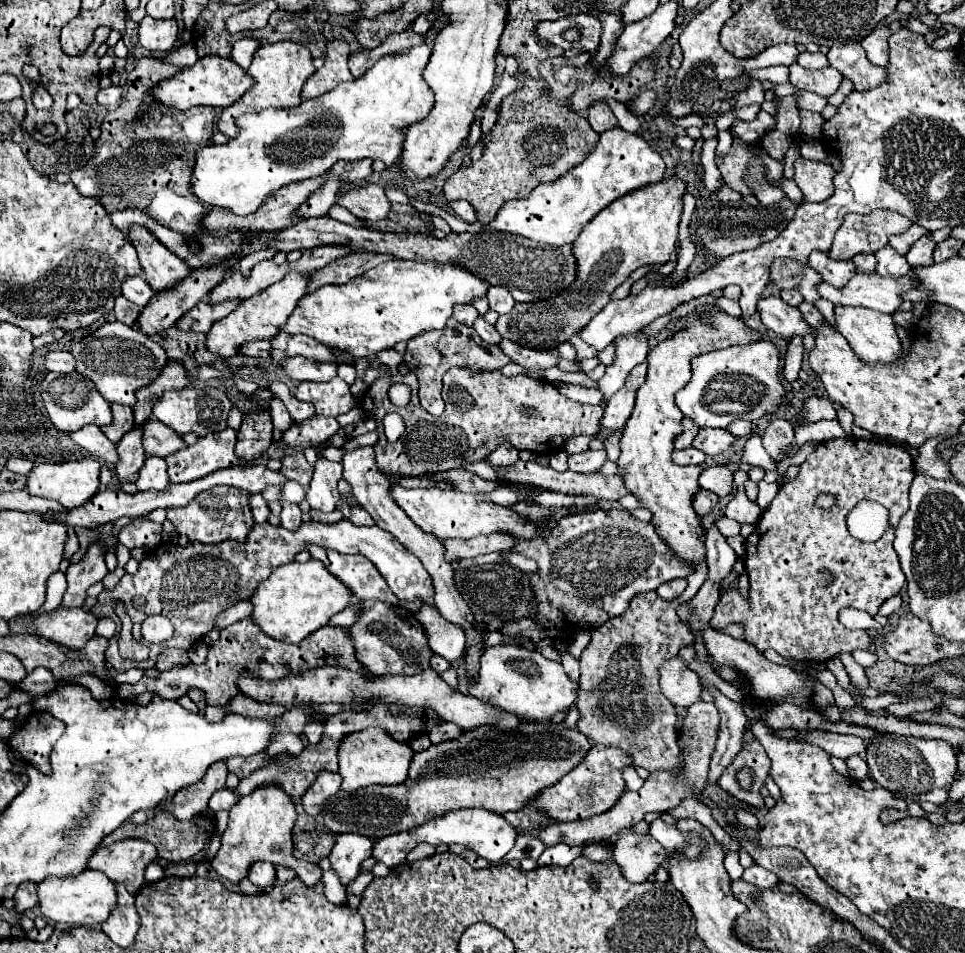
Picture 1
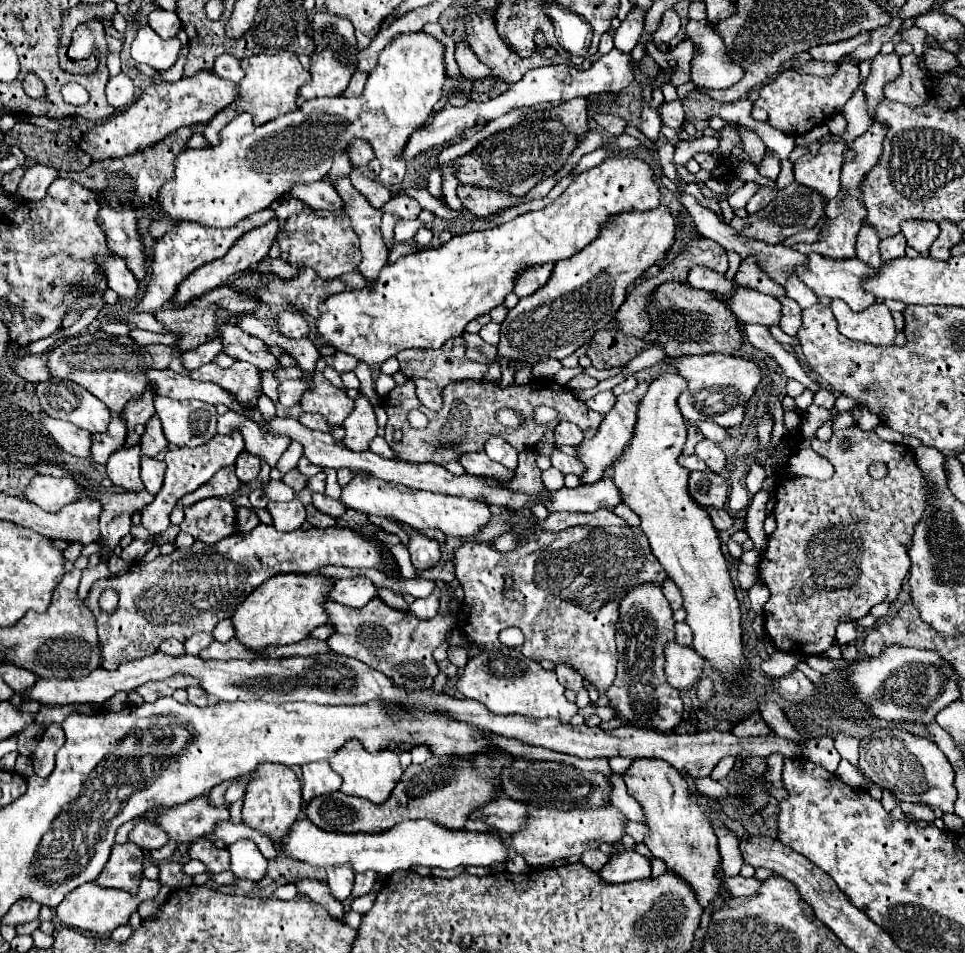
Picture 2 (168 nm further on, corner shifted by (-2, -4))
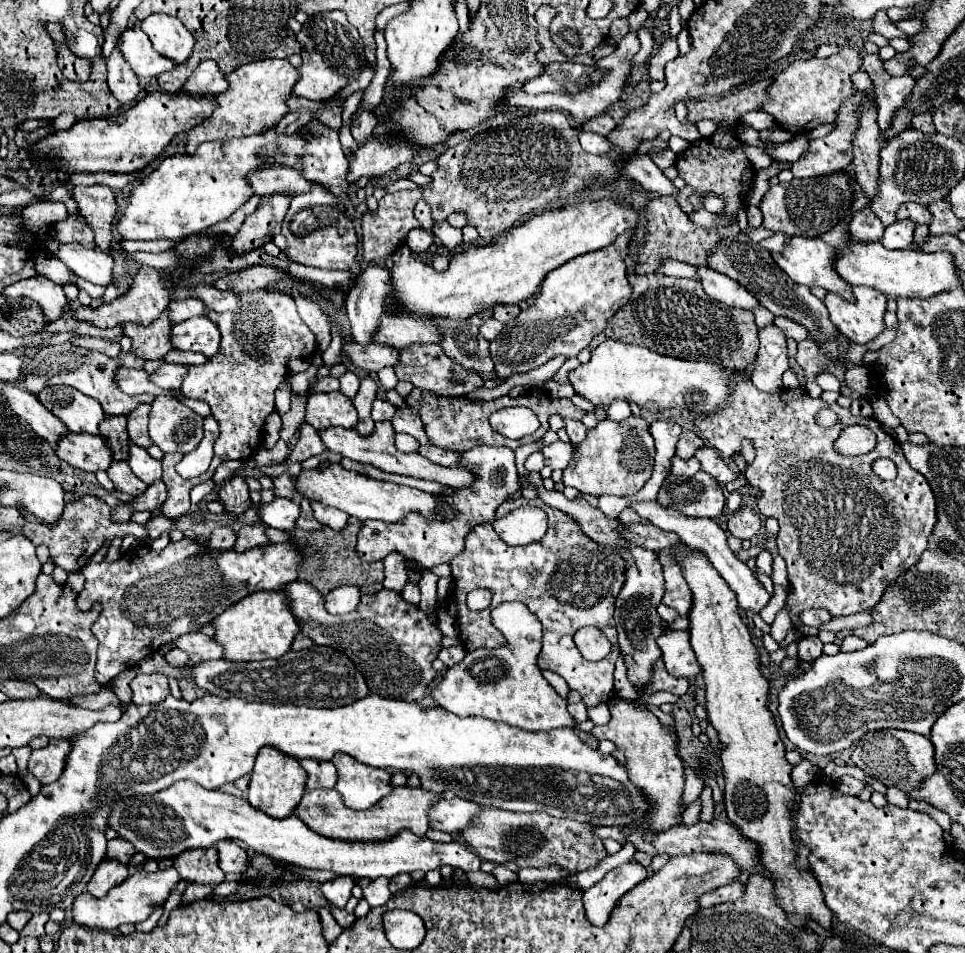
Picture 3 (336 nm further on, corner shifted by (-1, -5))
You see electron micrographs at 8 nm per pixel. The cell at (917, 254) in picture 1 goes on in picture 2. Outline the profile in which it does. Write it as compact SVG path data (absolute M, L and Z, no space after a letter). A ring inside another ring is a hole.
M909 219L905 225L901 225L901 233L905 235L909 247L917 249L923 257L927 257L933 241L939 235L939 225L937 223L925 223L925 221Z

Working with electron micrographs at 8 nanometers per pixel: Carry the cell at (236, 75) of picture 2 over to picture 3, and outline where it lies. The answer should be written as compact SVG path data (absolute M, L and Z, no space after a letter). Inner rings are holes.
M206 60L200 62L200 66L190 74L182 90L190 96L214 96L228 88L228 82L224 80L224 74L220 74L216 62Z

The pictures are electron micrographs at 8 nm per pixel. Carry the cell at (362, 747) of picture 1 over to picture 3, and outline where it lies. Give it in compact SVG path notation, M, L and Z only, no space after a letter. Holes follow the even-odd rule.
M336 754L332 758L338 770L338 782L334 790L340 792L344 804L354 810L372 808L378 800L390 794L390 774L386 770L368 768L366 764L358 764L352 756Z

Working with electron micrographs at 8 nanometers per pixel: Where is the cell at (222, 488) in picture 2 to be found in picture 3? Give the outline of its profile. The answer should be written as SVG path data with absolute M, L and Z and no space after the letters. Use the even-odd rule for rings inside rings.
M228 460L224 464L218 466L216 474L214 474L214 482L216 482L216 488L220 488L228 478L232 478L236 474L236 470L240 470L244 466L244 462L240 460Z

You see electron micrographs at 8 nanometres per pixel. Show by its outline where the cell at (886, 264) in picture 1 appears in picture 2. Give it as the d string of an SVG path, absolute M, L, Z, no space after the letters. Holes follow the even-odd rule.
M895 235L895 237L889 237L889 239L881 241L879 251L881 251L883 263L889 263L893 259L903 257L905 255L905 247L907 247L907 243L905 243L905 237L903 235Z

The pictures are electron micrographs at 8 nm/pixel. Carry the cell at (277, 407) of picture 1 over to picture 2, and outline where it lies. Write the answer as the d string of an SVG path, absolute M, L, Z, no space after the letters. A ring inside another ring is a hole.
M297 379L297 381L283 381L279 385L279 403L283 407L293 407L309 387L311 387L311 381L309 383L303 383L301 379Z

